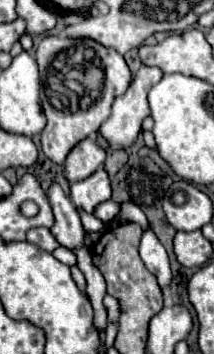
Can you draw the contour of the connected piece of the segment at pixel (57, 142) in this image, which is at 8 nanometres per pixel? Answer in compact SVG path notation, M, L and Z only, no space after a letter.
M48 35L36 49L36 63L40 69L42 109L48 117L48 125L42 131L42 151L54 163L64 163L70 149L90 133L96 133L110 117L112 101L128 89L132 75L118 51L106 49L90 39L62 39Z

